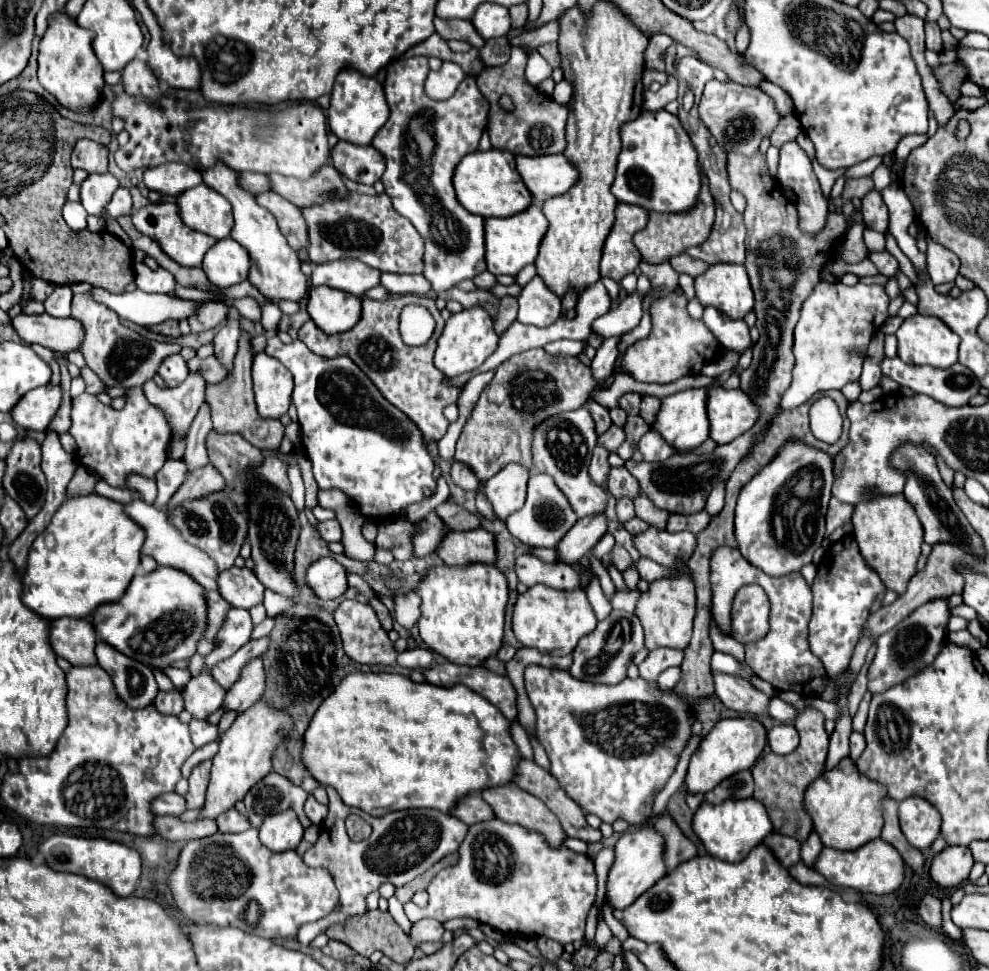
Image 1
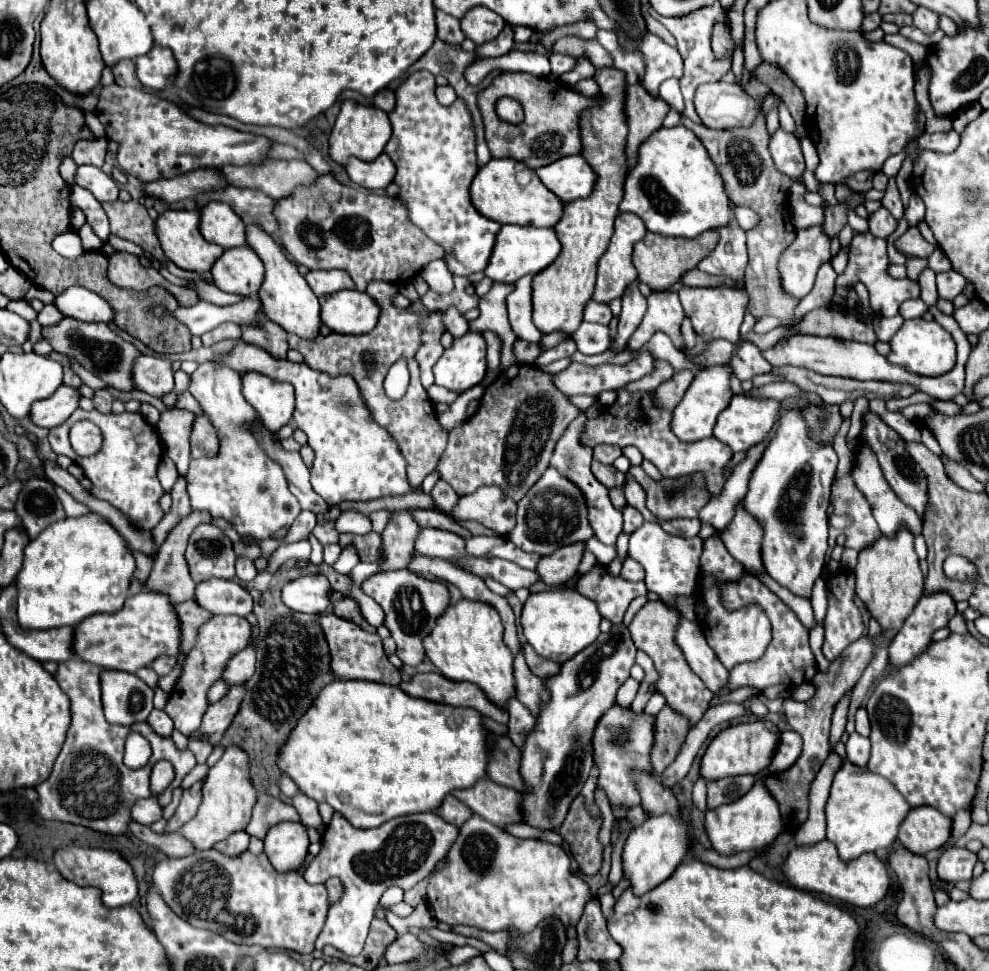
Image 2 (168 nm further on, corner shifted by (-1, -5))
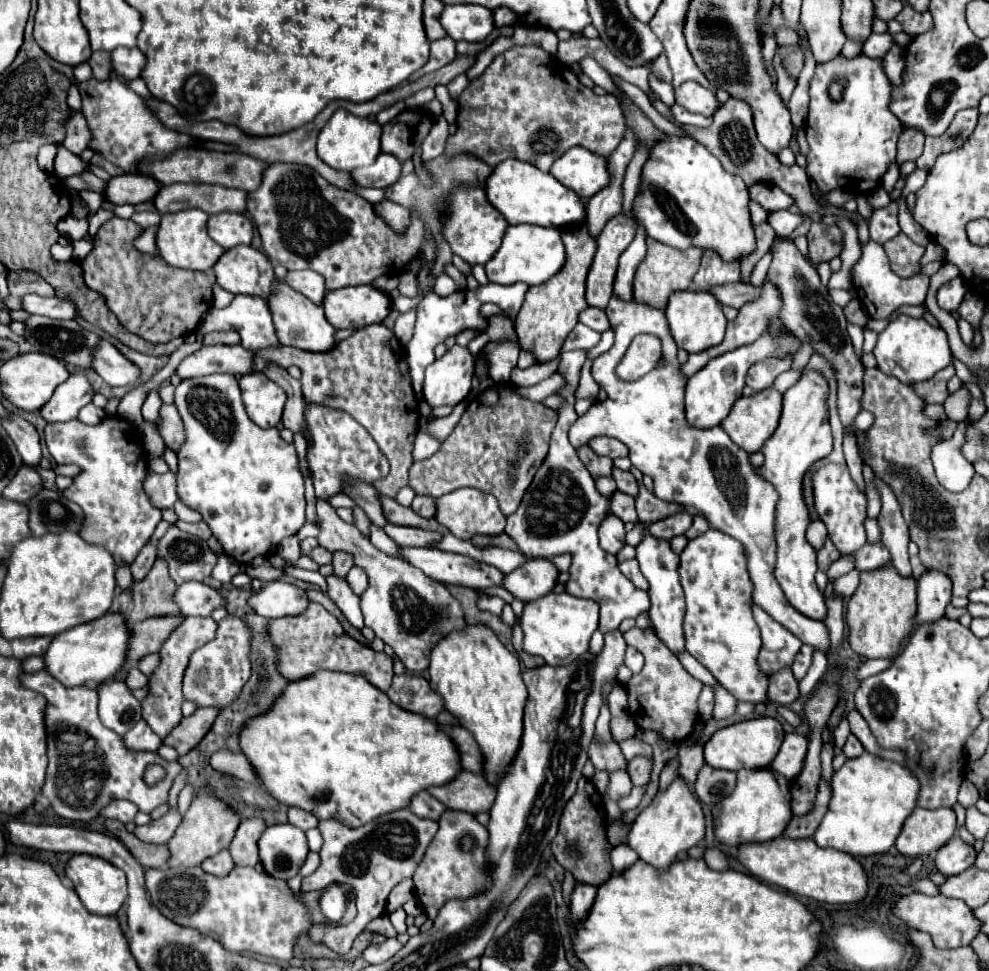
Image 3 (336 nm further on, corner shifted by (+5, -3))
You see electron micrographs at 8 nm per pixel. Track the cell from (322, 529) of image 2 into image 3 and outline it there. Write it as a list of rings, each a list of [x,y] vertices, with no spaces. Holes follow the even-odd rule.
[[[317,501],[317,517],[321,531],[319,545],[331,553],[345,551],[353,555],[353,565],[367,573],[369,589],[361,597],[365,627],[371,627],[385,645],[393,647],[395,655],[403,661],[409,673],[423,673],[429,667],[431,649],[437,645],[437,641],[453,631],[467,627],[461,603],[443,583],[433,581],[419,569],[409,569],[405,561],[375,549],[355,525],[341,521],[327,501]]]

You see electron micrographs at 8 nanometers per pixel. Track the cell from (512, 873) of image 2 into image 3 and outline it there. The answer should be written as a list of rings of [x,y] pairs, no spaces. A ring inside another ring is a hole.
[[[449,809],[439,817],[437,823],[439,831],[429,843],[425,857],[413,875],[417,891],[415,895],[429,919],[437,917],[437,911],[445,905],[445,901],[457,897],[471,897],[489,887],[489,875],[483,855],[489,837],[487,829],[481,823],[477,823],[471,813],[449,811]]]

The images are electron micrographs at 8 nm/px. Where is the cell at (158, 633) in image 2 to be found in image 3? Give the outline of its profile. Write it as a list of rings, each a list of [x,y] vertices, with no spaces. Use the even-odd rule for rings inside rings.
[[[107,613],[97,621],[89,621],[89,625],[79,625],[69,633],[59,633],[57,637],[53,637],[49,649],[43,653],[45,669],[65,687],[103,683],[105,679],[113,679],[115,673],[119,673],[127,657],[127,643],[129,629],[123,615]]]

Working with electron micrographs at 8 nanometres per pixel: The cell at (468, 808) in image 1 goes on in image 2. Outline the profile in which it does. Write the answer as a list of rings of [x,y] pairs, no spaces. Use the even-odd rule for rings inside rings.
[[[447,795],[447,799],[443,801],[443,807],[439,807],[437,815],[441,815],[447,823],[453,823],[453,825],[461,827],[467,819],[473,817],[473,811],[463,801],[459,801],[457,797]]]

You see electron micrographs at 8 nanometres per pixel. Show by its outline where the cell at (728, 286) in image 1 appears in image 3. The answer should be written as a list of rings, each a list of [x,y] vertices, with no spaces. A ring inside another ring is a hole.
[[[697,291],[673,293],[673,297],[669,297],[665,317],[677,347],[679,349],[683,347],[687,353],[701,353],[713,345],[719,345],[723,341],[725,327],[727,327],[723,309],[711,293],[697,293]]]

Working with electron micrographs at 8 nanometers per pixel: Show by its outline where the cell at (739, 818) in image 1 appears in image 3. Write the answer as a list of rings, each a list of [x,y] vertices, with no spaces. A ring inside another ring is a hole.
[[[741,769],[737,771],[737,785],[733,793],[721,801],[721,813],[715,821],[715,835],[729,847],[771,841],[783,835],[791,817],[791,781],[787,777],[771,769]]]

